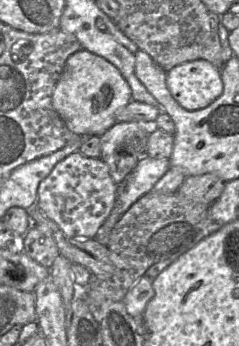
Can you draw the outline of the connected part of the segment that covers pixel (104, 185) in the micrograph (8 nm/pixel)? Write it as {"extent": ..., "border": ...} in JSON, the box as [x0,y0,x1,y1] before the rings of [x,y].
{"extent":[36,151,118,239],"border":[[[80,151],[58,162],[50,174],[41,181],[38,187],[36,206],[68,237],[74,239],[94,239],[99,228],[111,214],[117,200],[118,185],[113,181],[109,167],[100,158],[89,158]]]}

